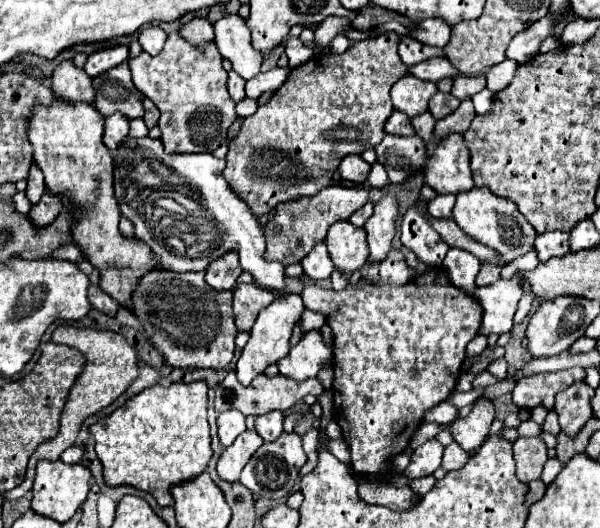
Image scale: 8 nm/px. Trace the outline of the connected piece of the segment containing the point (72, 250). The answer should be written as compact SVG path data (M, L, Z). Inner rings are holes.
M74 243L68 244L66 246L61 246L58 250L55 250L52 253L51 257L59 260L68 260L71 262L76 262L76 260L80 261L84 259L80 249Z

